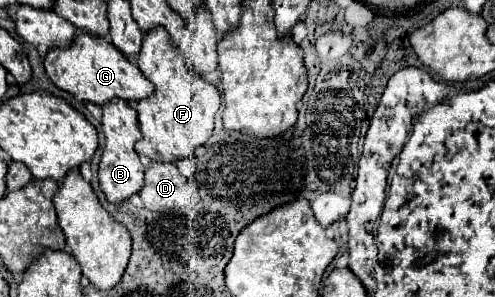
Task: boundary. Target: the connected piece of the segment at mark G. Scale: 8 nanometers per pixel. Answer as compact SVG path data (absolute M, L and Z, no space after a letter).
M76 31L76 43L72 43L68 51L48 51L44 67L48 77L60 89L72 93L80 101L92 101L96 105L104 105L114 97L122 97L132 103L152 95L154 91L152 83L144 79L144 73L138 69L134 59L128 59L110 41L96 39L96 35L88 35L86 31Z

